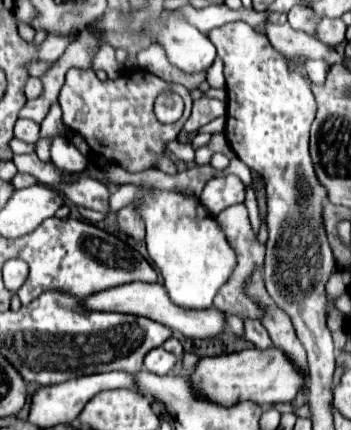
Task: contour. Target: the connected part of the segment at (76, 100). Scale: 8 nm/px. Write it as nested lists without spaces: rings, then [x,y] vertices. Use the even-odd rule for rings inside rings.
[[[70,68],[66,72],[66,82],[60,90],[58,102],[64,112],[64,124],[78,132],[96,154],[116,162],[128,172],[140,172],[154,166],[166,174],[176,174],[176,166],[166,154],[164,146],[166,142],[178,138],[184,122],[190,116],[192,102],[190,92],[186,88],[168,84],[162,78],[140,68],[126,70],[124,74],[120,74],[120,78],[106,82],[98,80],[94,70]],[[166,90],[176,90],[186,104],[182,118],[174,124],[162,124],[154,116],[154,100]]]

